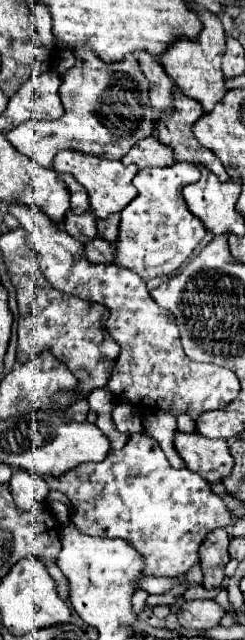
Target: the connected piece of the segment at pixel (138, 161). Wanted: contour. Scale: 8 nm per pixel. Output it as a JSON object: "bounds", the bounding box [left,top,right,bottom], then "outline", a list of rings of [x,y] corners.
{"bounds":[124,137,174,169],"outline":[[[148,137],[142,143],[136,143],[124,157],[124,165],[138,165],[140,169],[146,167],[170,167],[174,163],[170,147],[162,147],[156,137]]]}

